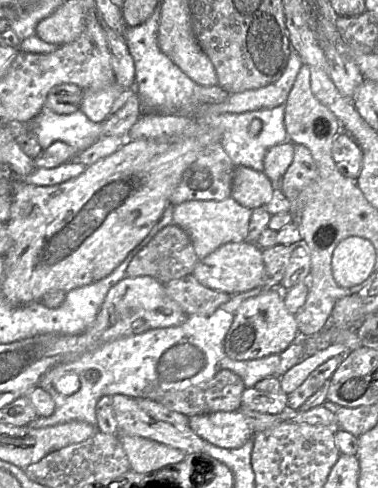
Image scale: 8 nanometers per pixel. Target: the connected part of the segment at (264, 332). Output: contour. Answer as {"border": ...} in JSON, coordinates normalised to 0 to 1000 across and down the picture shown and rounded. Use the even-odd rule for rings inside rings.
{"border":[[[759,590],[717,592],[640,619],[595,689],[593,717],[603,732],[640,740],[741,725],[788,693],[780,648],[759,635],[751,621],[754,594]]]}

